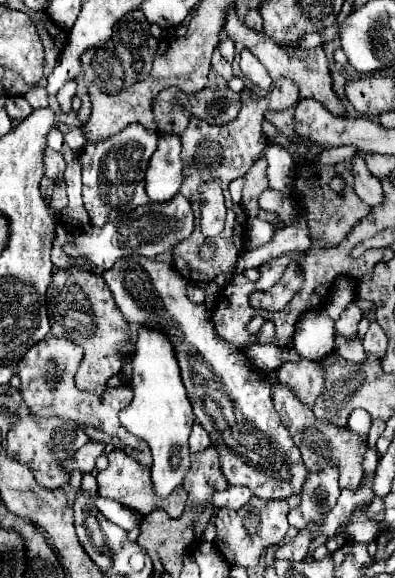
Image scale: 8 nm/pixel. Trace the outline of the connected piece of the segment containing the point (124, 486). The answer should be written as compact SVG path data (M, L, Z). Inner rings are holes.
M113 450L107 454L109 458L109 466L97 474L97 484L99 484L99 496L101 498L109 498L109 500L115 500L131 510L137 510L141 514L149 514L153 512L155 508L163 508L165 512L171 514L171 518L179 518L183 508L185 508L185 502L187 502L187 494L185 490L175 490L173 498L167 498L167 500L157 500L151 492L151 474L149 474L149 468L143 466L143 464L137 464L131 456L127 456L123 450Z

